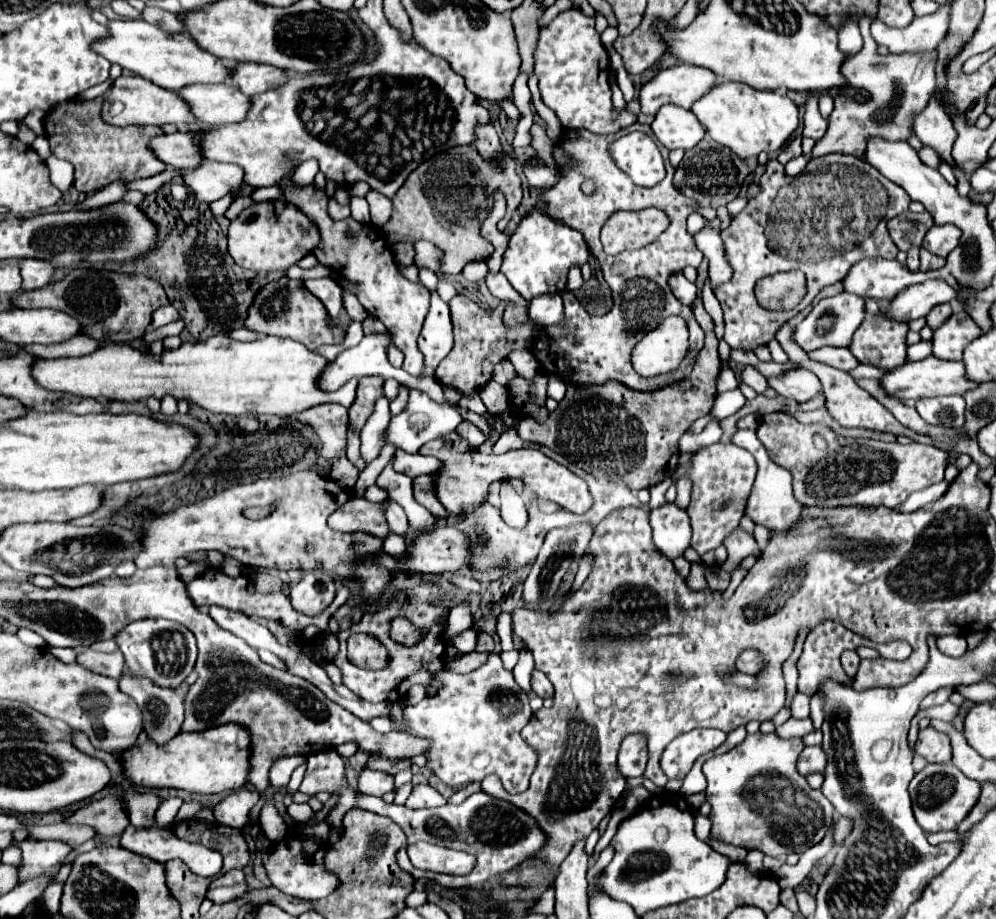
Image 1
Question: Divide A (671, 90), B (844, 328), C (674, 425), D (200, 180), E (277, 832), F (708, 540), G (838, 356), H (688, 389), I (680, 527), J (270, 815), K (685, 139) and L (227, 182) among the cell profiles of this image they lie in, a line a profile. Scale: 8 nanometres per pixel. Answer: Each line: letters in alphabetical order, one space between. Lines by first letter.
A
B
C H
D L
E J
F
G
I
K

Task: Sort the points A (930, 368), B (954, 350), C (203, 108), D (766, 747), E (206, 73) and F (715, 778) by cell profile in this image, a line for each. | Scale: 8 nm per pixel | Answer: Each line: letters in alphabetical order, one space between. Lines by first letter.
A
B
C
D F
E

